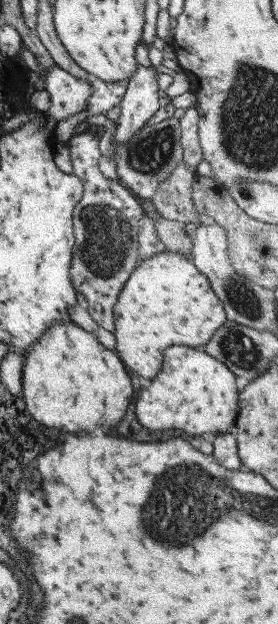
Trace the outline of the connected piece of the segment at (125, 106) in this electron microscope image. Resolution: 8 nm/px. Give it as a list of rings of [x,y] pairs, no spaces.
[[[137,66],[137,72],[134,73],[128,80],[128,84],[126,87],[125,96],[123,100],[120,102],[120,106],[122,106],[121,115],[118,120],[118,124],[116,124],[115,133],[113,134],[114,141],[108,141],[108,143],[114,143],[115,146],[119,144],[124,144],[128,142],[144,125],[147,124],[148,119],[151,116],[157,115],[157,110],[160,109],[160,94],[158,94],[158,82],[157,73],[154,68],[146,68],[146,66]]]

